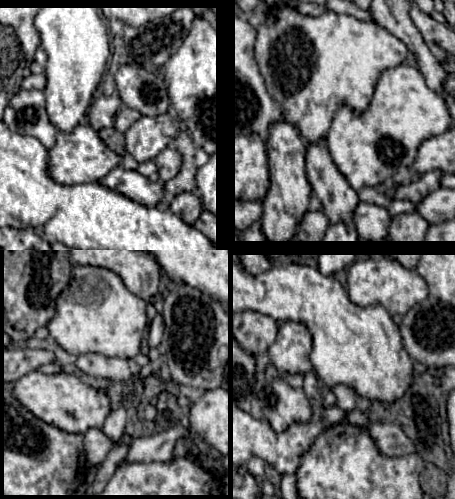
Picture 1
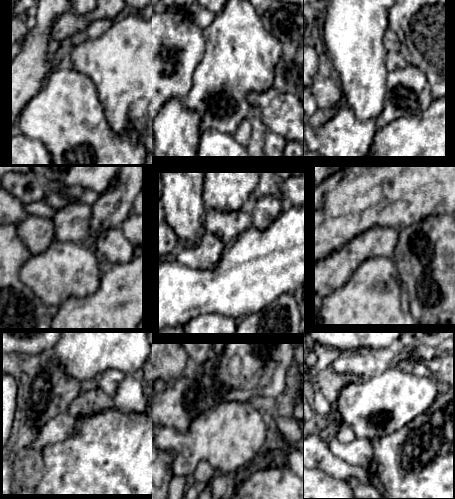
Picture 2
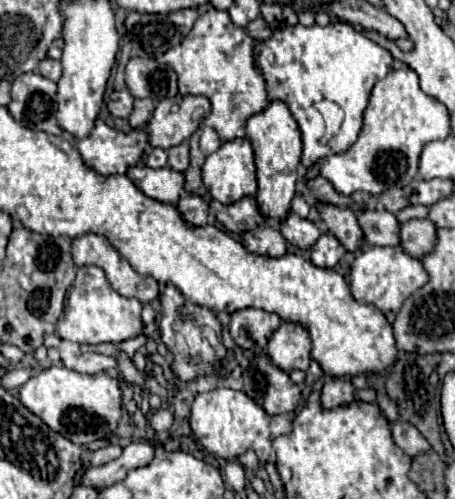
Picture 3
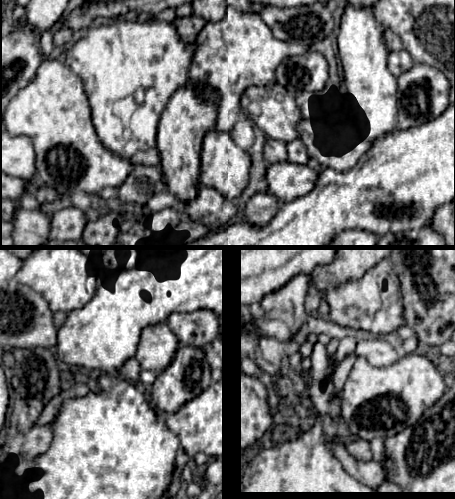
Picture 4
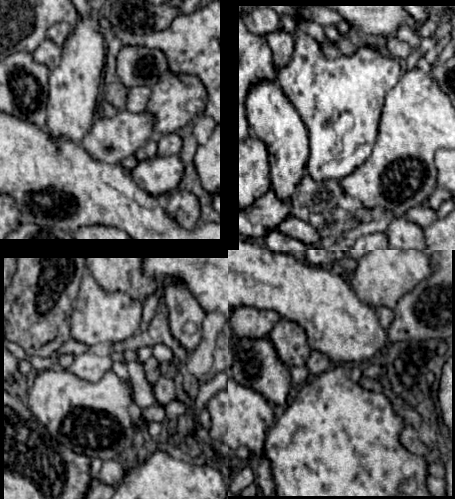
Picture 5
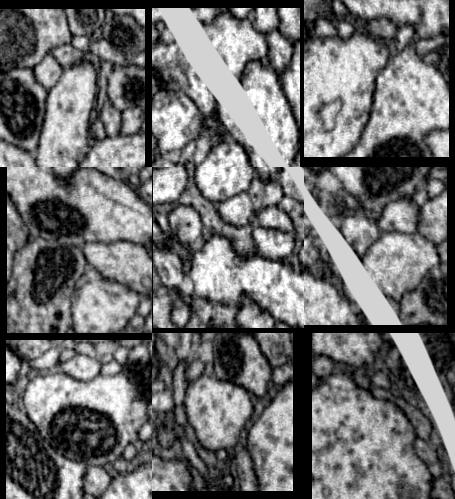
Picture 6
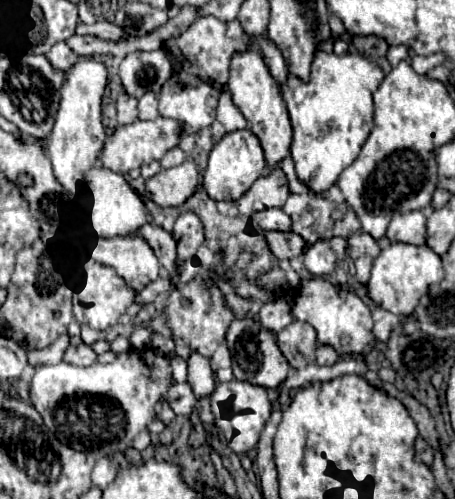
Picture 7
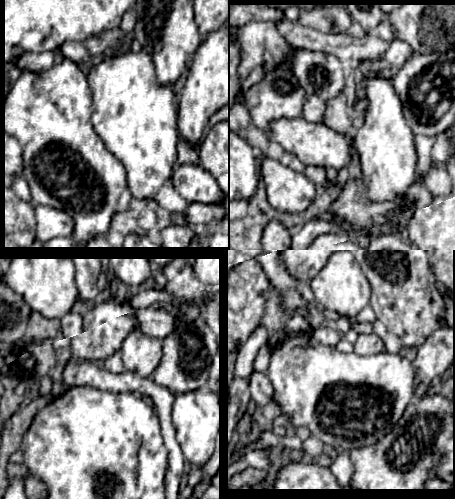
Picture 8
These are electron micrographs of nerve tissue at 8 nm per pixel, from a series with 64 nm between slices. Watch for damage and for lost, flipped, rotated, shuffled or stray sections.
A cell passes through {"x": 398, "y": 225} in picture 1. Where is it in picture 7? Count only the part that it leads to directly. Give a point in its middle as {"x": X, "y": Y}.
{"x": 445, "y": 223}

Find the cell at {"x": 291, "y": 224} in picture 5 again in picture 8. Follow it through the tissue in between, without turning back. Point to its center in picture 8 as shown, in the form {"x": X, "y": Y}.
{"x": 200, "y": 215}

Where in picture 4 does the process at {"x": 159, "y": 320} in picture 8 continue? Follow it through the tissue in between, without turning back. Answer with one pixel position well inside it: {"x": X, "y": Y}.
{"x": 196, "y": 329}

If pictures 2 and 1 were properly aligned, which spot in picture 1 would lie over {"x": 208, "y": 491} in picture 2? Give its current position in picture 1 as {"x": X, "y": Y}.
{"x": 250, "y": 485}

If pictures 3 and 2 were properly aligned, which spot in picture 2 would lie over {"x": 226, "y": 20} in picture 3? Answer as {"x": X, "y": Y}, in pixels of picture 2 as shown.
{"x": 227, "y": 10}

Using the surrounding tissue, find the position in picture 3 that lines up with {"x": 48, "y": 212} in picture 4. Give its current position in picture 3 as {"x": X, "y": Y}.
{"x": 408, "y": 217}

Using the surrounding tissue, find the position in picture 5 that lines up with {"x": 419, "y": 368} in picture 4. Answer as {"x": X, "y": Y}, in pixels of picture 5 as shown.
{"x": 52, "y": 384}

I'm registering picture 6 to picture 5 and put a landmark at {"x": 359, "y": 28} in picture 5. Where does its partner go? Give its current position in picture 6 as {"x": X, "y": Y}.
{"x": 353, "y": 7}

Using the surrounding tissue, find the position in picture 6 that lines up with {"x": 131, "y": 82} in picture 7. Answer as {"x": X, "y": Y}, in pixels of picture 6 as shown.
{"x": 116, "y": 95}

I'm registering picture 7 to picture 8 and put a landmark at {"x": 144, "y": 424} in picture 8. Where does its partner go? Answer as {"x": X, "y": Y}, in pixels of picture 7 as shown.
{"x": 295, "y": 413}

